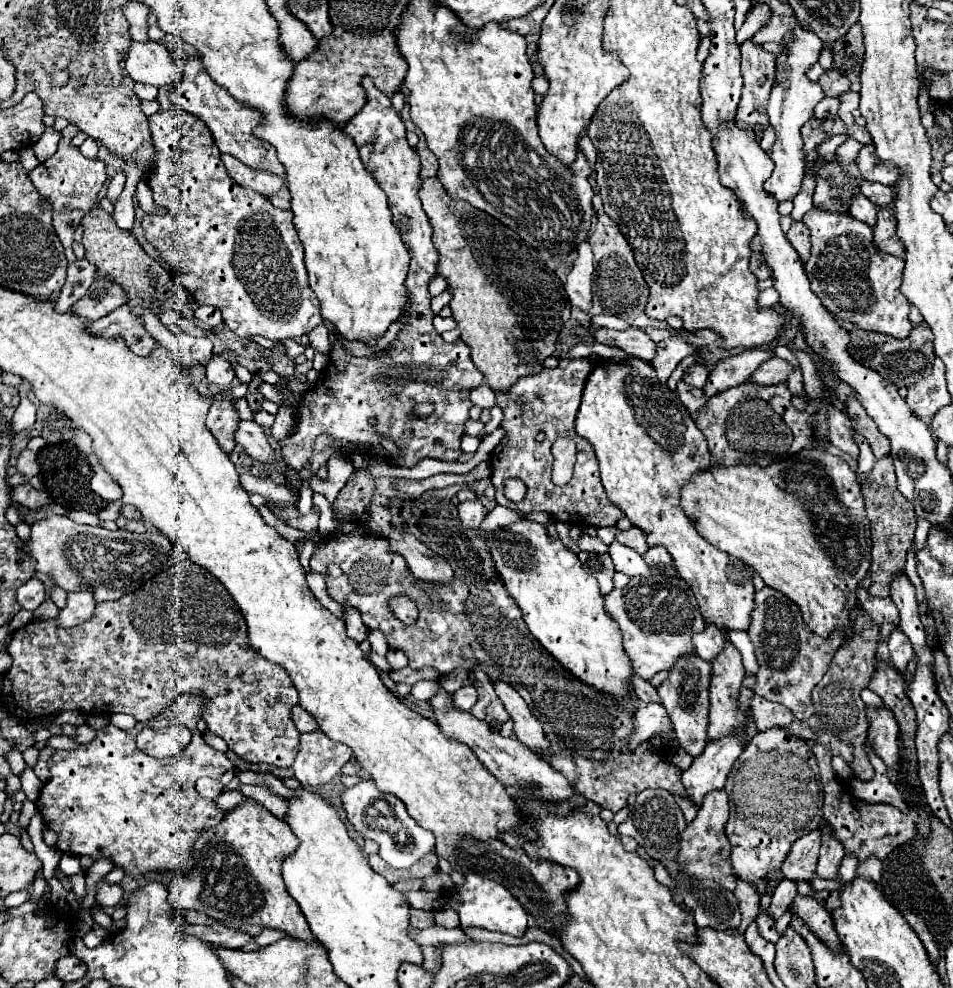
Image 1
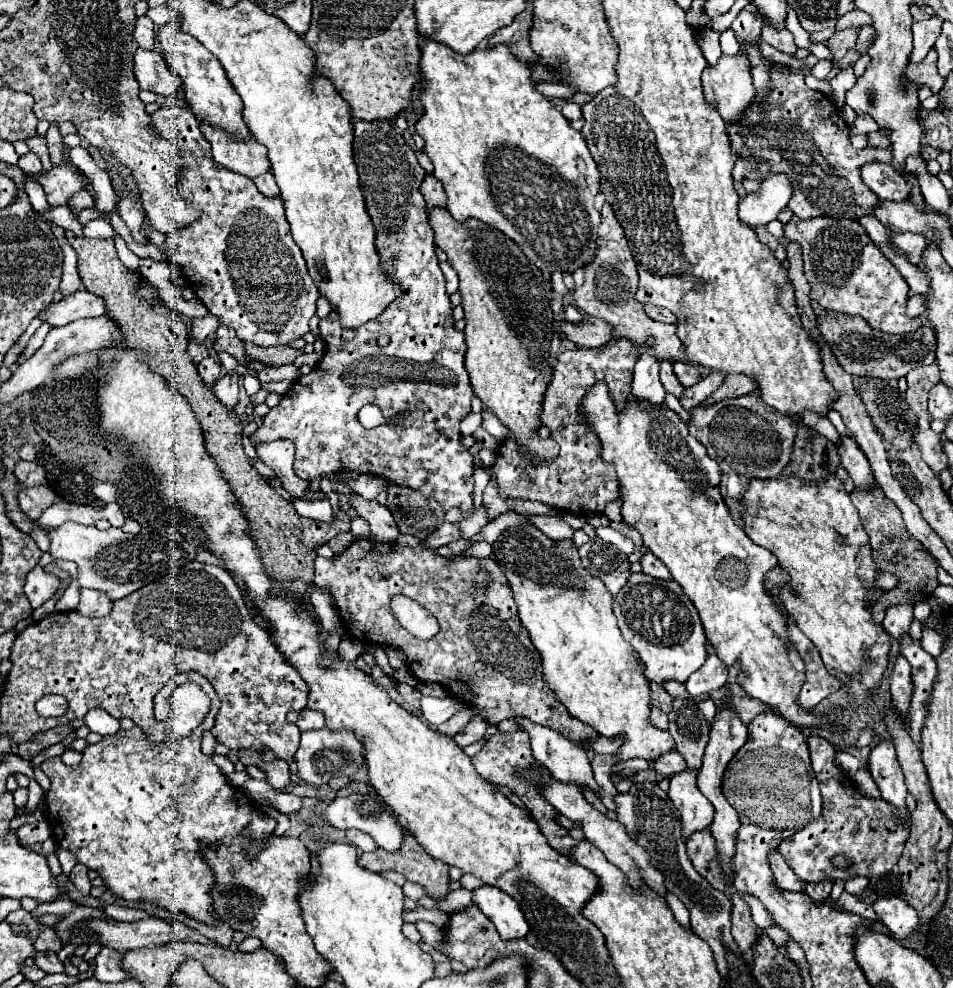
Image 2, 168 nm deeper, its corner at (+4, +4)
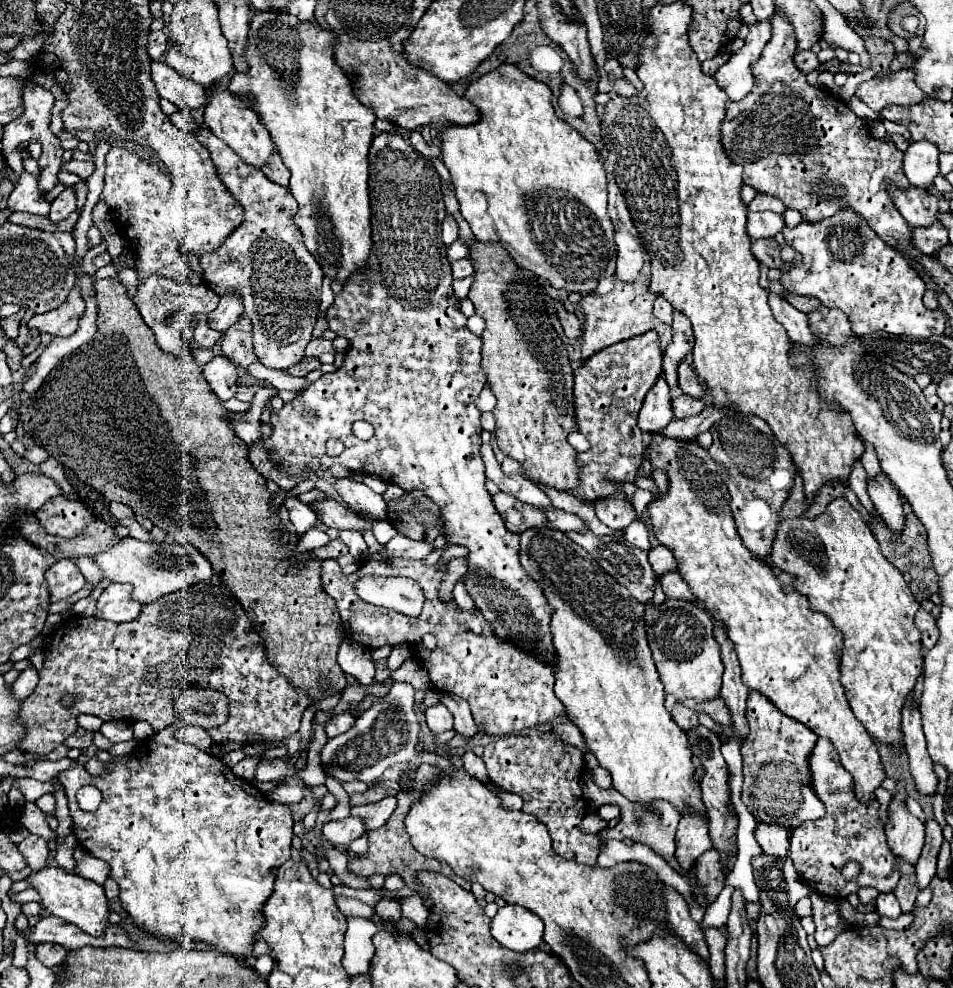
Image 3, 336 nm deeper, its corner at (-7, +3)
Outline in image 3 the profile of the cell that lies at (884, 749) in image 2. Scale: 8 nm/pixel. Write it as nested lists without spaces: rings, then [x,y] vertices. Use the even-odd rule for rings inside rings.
[[[898,782],[898,796],[888,806],[888,822],[884,830],[890,850],[910,864],[916,864],[924,846],[924,822],[908,814],[904,798],[904,782]]]

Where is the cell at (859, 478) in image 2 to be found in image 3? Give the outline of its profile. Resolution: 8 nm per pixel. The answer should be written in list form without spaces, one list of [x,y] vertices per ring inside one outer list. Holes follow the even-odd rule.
[[[880,474],[874,480],[868,480],[868,494],[874,502],[874,508],[878,510],[880,518],[886,522],[886,526],[892,532],[902,532],[904,530],[904,508],[898,490],[886,482],[886,474]]]

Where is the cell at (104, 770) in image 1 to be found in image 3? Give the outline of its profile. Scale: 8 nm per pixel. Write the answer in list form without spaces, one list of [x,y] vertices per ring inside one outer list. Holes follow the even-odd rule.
[[[190,688],[186,690],[178,702],[176,702],[176,722],[172,728],[166,728],[162,732],[156,732],[152,738],[144,740],[140,744],[140,750],[130,754],[130,756],[120,756],[116,758],[112,764],[106,764],[108,772],[104,776],[90,776],[86,772],[84,766],[80,766],[78,762],[70,768],[70,770],[64,770],[58,774],[58,780],[68,796],[68,806],[70,806],[70,816],[74,820],[74,834],[78,838],[78,842],[94,856],[94,858],[100,858],[104,862],[110,864],[110,876],[118,882],[120,886],[120,900],[122,900],[122,908],[132,916],[132,922],[142,928],[144,932],[148,932],[150,936],[156,936],[160,940],[178,940],[182,944],[184,950],[192,950],[192,942],[204,942],[208,946],[212,946],[216,952],[224,952],[224,954],[230,954],[234,958],[238,958],[240,962],[248,962],[248,958],[252,956],[252,946],[254,946],[254,940],[256,940],[256,934],[266,926],[266,918],[262,916],[262,906],[264,902],[270,898],[272,890],[274,890],[274,880],[276,880],[276,870],[286,862],[290,860],[290,842],[292,842],[292,810],[290,806],[284,806],[284,804],[276,804],[276,802],[270,802],[256,786],[252,786],[250,782],[246,782],[244,778],[238,778],[236,774],[230,774],[230,768],[224,766],[224,762],[218,758],[218,756],[212,756],[204,750],[198,750],[190,744],[184,744],[180,740],[174,738],[174,732],[192,722],[194,718],[194,702],[202,698],[202,700],[208,700],[212,704],[212,712],[206,714],[210,716],[208,720],[212,722],[212,726],[218,726],[222,724],[226,718],[228,718],[228,700],[224,698],[222,692],[216,692],[216,690],[202,690],[202,688]],[[82,786],[96,786],[100,792],[102,792],[102,802],[100,802],[100,808],[96,812],[84,812],[80,810],[78,802],[76,802],[76,792],[82,788]]]

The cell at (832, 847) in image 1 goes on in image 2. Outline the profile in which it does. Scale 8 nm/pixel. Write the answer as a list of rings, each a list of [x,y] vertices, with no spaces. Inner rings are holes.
[[[827,877],[827,879],[819,881],[819,883],[807,883],[805,893],[811,895],[813,901],[825,901],[829,897],[829,893],[831,893],[833,883],[835,883],[835,879],[831,879],[831,877]]]

